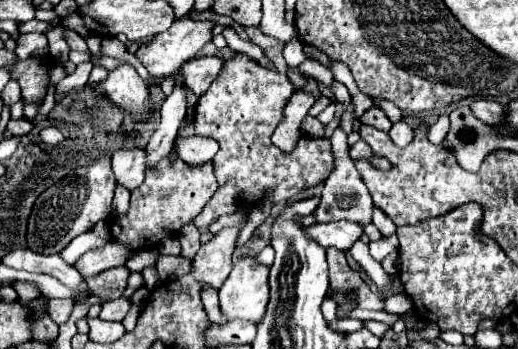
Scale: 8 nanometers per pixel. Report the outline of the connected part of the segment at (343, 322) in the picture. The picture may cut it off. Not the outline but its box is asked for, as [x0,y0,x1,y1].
[328,318,363,333]

